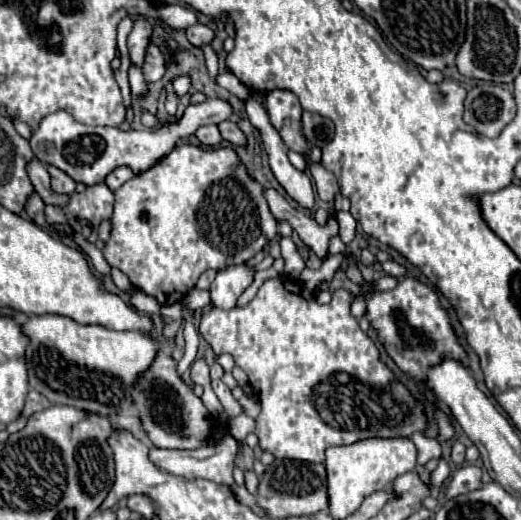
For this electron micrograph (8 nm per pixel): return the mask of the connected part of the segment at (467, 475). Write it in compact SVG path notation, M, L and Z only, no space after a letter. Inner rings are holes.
M464 466L464 468L458 468L452 478L450 478L450 484L446 488L446 498L454 498L458 494L464 494L464 492L470 492L470 490L476 490L482 486L482 470L478 466Z

